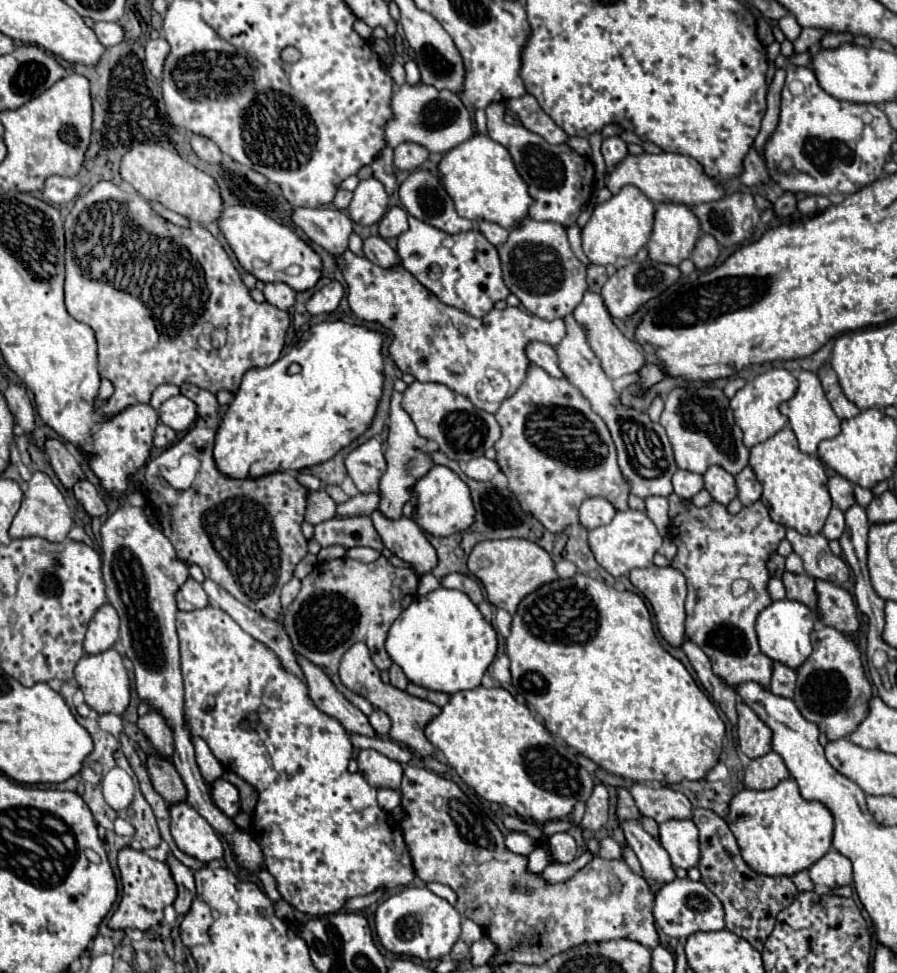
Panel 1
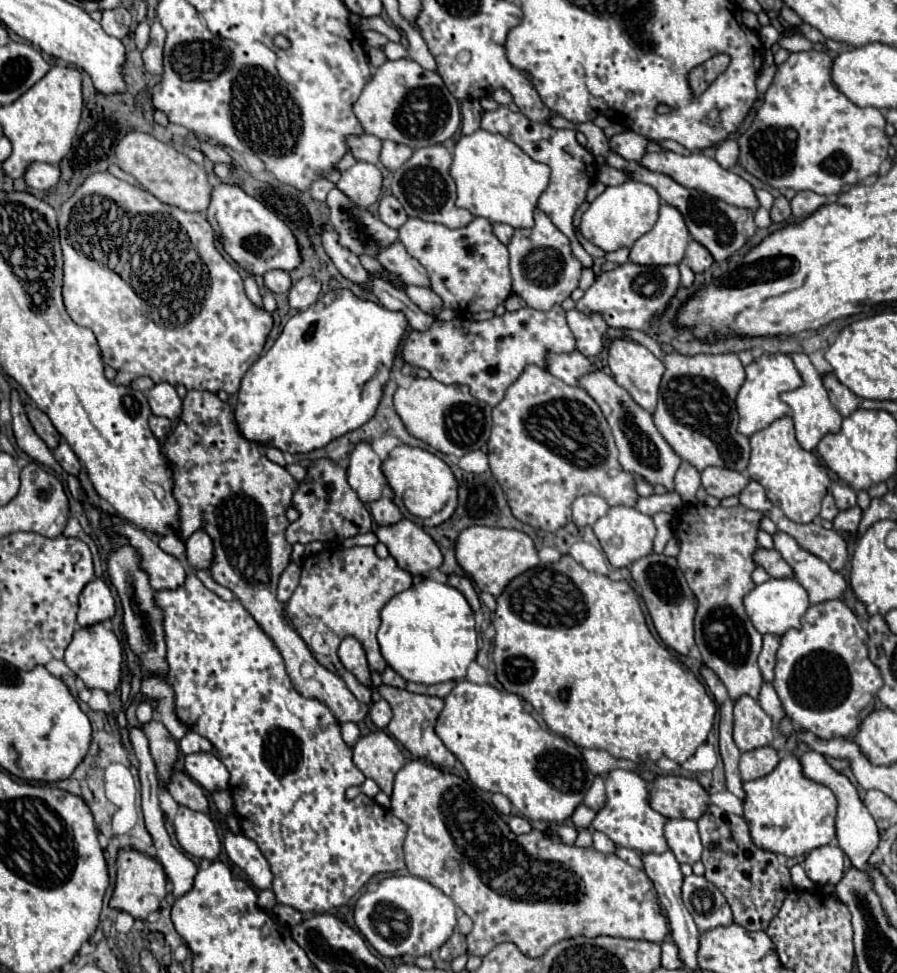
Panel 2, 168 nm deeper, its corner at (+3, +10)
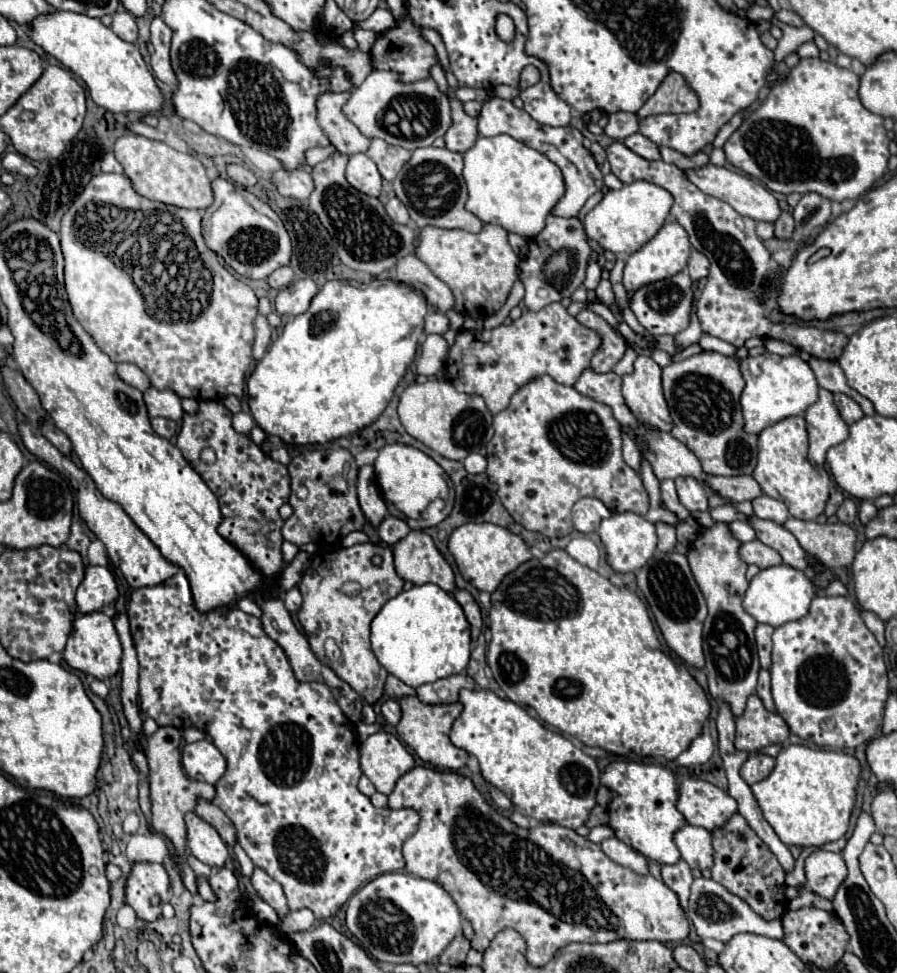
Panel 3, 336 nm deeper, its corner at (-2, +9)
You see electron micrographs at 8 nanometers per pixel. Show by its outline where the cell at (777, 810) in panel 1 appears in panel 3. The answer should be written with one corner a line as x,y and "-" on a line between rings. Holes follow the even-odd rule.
787,744
777,754
773,772
751,786
765,820
787,846
821,846
845,836
855,806
861,766
845,752

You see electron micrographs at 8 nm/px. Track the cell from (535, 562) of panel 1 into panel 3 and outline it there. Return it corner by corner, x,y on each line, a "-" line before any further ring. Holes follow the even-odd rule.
471,522
471,524
463,524
463,526
455,528
449,536
447,548
453,554
461,576
471,586
475,586
477,590
485,590
485,592
497,590
497,586
499,586
499,582
503,580
505,574
509,574
519,564
523,564
531,558
529,546
517,534
513,534
507,528
487,524
487,522
485,524

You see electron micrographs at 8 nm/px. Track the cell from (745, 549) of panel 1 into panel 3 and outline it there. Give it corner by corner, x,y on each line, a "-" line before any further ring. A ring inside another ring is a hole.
717,522
713,528
701,532
687,552
693,576
709,606
709,616
703,624
703,650
707,660
705,672
709,680
709,694
715,700
727,702
735,718
743,714
747,698
755,694
757,672
761,668
755,646
757,622
741,606
749,580
745,578
747,564
737,554
739,546
741,542
733,538
729,526
725,522

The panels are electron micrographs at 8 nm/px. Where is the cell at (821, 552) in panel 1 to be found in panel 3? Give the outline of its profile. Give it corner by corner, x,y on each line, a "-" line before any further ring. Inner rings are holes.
789,518
785,528
797,538
801,548
821,562
835,570
841,566
849,566
855,558
855,530
847,524
819,524
815,520
805,522
797,518

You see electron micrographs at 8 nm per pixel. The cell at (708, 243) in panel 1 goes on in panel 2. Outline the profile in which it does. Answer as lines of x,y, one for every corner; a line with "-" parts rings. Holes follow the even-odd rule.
692,239
692,241
688,243
684,261
686,261
686,265
688,265
694,273
702,273
702,271
706,271
706,269
714,263
714,257
710,255
710,251
708,251
704,245
698,245
698,241

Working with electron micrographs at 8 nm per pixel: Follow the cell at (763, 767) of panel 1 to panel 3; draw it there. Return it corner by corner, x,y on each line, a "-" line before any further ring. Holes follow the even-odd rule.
751,754
741,768
741,778
751,786
759,780
765,780
775,766
775,760
765,754

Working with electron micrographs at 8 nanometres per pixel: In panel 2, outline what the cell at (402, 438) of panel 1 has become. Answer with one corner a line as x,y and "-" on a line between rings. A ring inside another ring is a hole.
384,497
370,503
370,513
378,525
392,525
392,523
398,523
402,519
402,513
392,503
392,499
384,499

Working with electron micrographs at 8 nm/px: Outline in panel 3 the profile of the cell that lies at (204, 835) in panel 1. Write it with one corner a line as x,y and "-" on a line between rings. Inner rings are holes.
195,812
185,814
187,846
191,854
211,868
223,868
229,858
229,848
213,826
201,820

